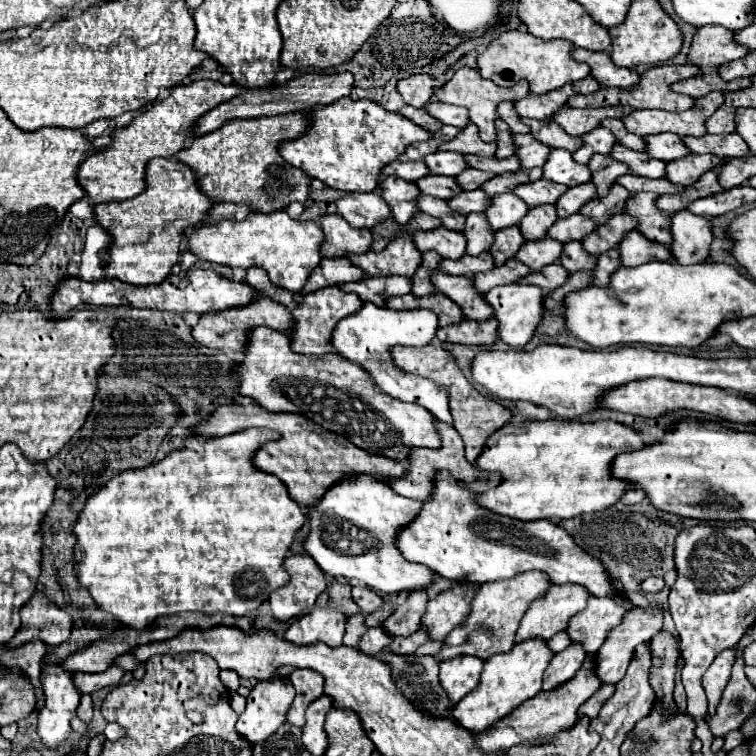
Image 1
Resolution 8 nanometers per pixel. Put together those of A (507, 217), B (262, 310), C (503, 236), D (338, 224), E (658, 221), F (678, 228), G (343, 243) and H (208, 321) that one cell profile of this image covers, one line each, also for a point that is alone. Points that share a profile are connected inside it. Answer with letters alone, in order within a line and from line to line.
A
B H
C
D G
E
F

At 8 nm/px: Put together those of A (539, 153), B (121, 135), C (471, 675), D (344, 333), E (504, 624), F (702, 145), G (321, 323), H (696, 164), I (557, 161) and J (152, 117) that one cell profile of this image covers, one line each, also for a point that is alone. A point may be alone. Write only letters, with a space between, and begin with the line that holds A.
A
B J
C
D
E
F
G
H
I

